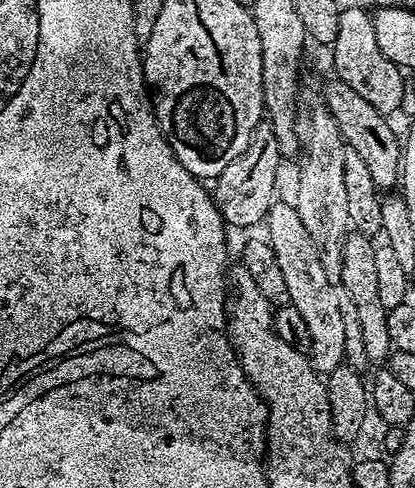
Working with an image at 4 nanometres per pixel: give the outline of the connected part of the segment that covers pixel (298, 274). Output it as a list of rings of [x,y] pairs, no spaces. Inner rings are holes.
[[[278,201],[266,215],[264,227],[270,230],[268,242],[280,261],[284,282],[288,284],[289,306],[295,307],[300,317],[304,317],[304,325],[308,325],[308,358],[311,366],[319,373],[329,373],[332,369],[343,366],[344,321],[340,318],[340,309],[336,295],[332,293],[332,285],[328,285],[328,277],[324,274],[324,265],[320,265],[316,245],[312,245],[308,229],[304,229],[304,221],[300,221],[298,211],[293,205]]]

